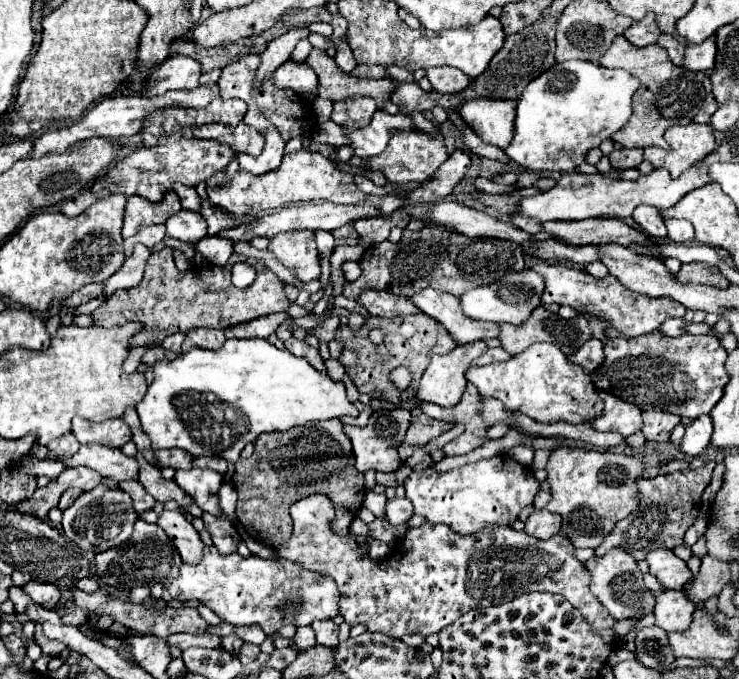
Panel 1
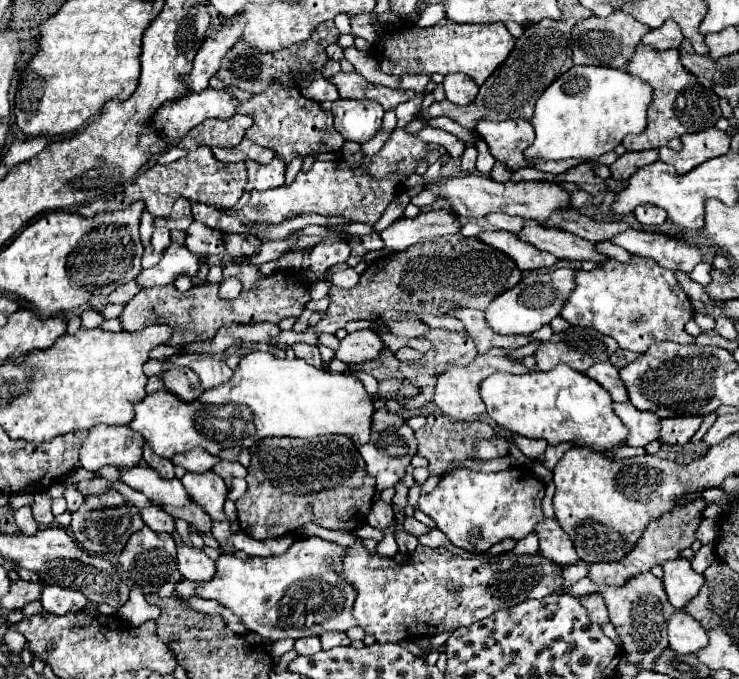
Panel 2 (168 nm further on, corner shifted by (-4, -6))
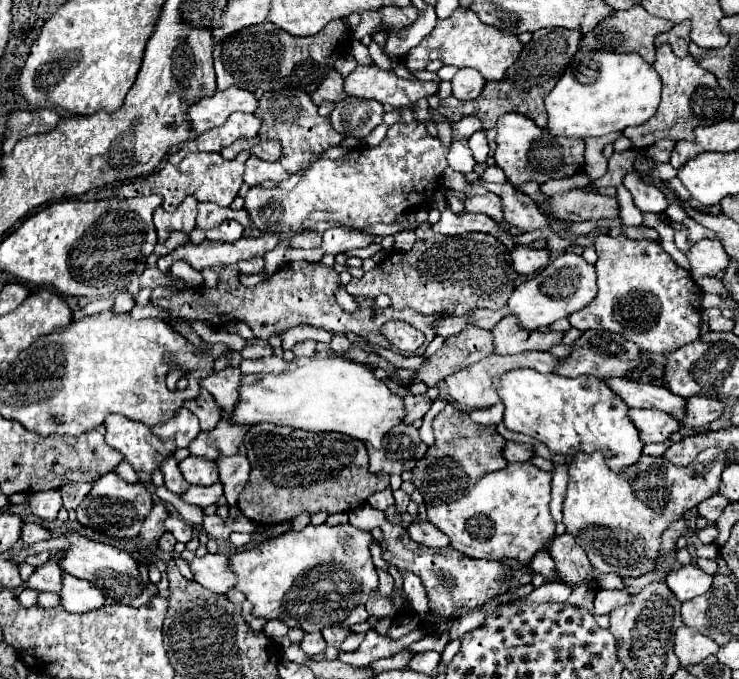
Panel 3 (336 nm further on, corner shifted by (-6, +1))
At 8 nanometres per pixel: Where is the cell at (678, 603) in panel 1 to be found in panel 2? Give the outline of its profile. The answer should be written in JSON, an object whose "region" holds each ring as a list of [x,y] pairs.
{"region":[[[676,611],[668,623],[668,641],[670,649],[680,653],[680,655],[690,655],[698,653],[702,647],[708,645],[706,631],[694,617],[690,617],[684,611]]]}

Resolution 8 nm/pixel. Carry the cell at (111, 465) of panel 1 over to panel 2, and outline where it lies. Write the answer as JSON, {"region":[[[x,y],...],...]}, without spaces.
{"region":[[[132,467],[132,469],[120,469],[122,481],[130,485],[132,489],[144,493],[148,499],[152,499],[158,505],[172,505],[182,507],[190,503],[190,495],[186,493],[180,479],[164,481],[158,477],[158,473],[150,467]]]}

